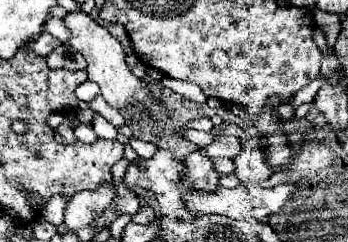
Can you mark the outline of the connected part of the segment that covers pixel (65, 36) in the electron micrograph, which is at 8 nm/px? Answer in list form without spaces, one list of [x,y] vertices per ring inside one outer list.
[[[49,18],[49,22],[45,24],[45,30],[51,34],[51,36],[55,36],[59,42],[67,42],[69,38],[71,38],[71,32],[69,32],[69,28],[63,24],[63,20],[59,20],[59,18]]]

